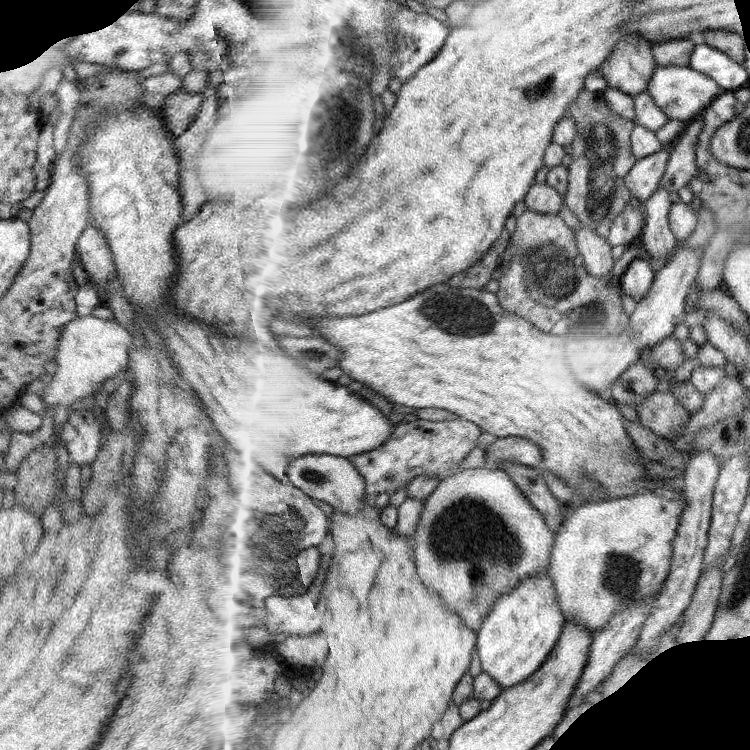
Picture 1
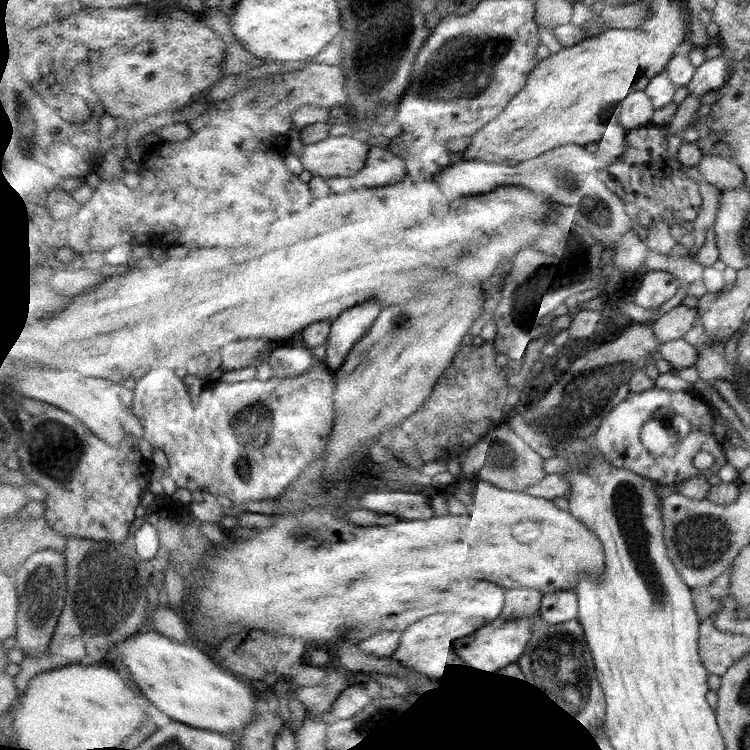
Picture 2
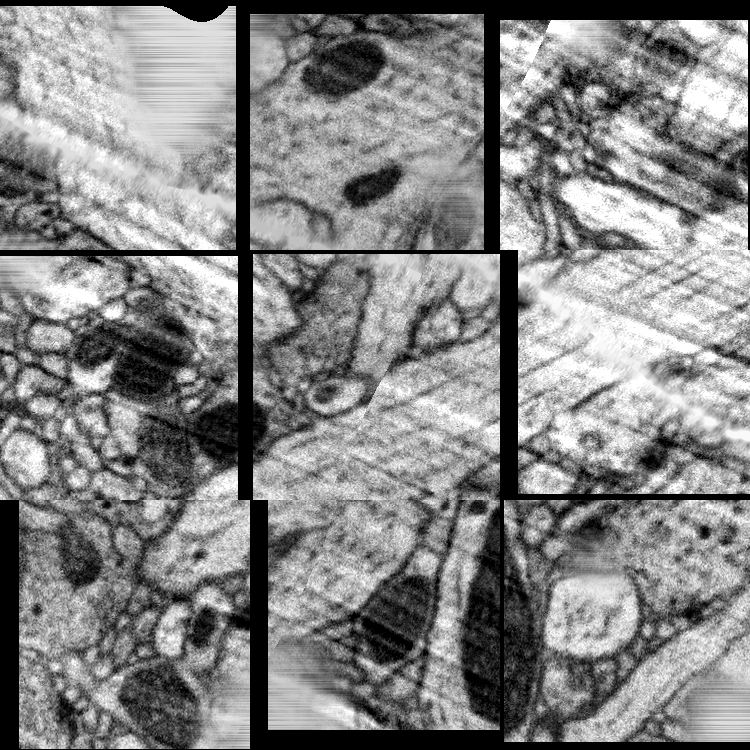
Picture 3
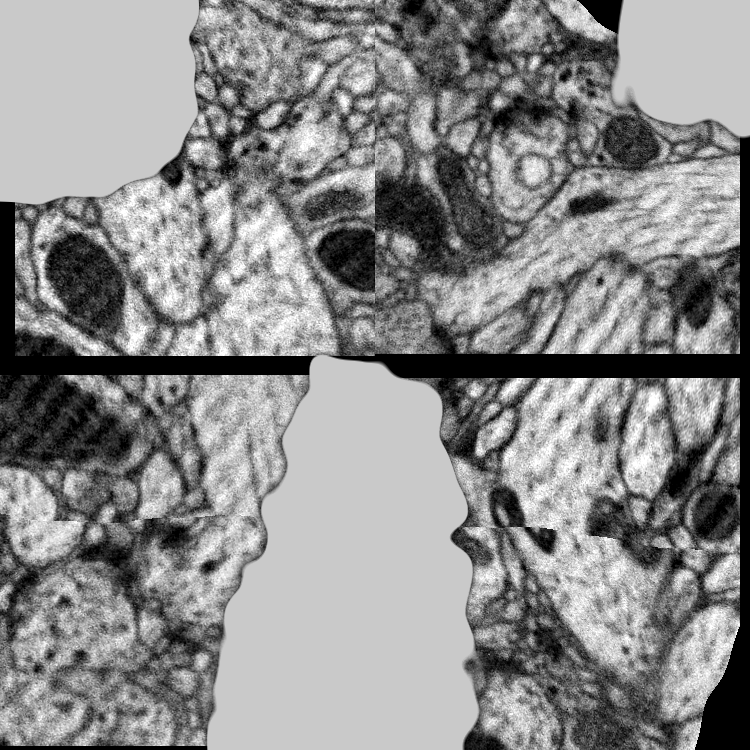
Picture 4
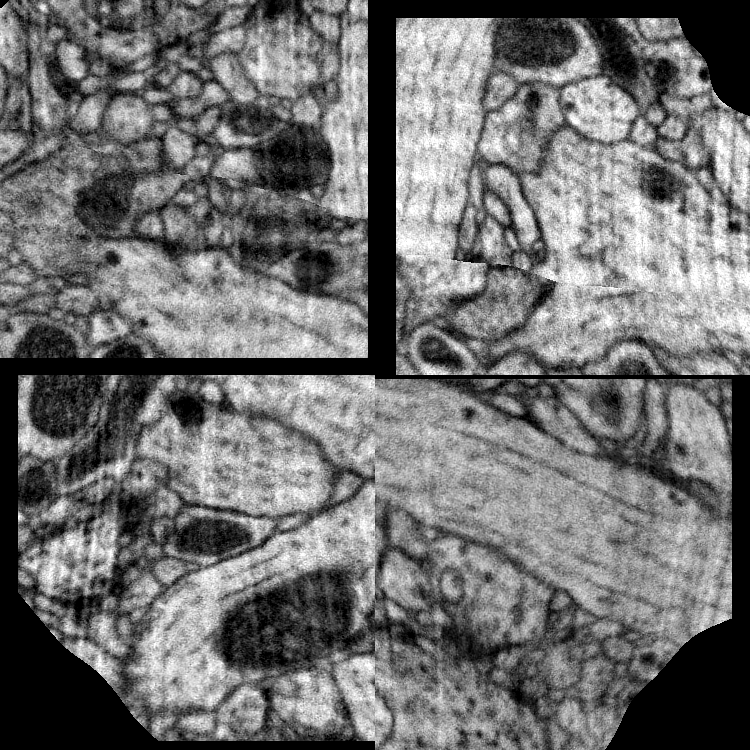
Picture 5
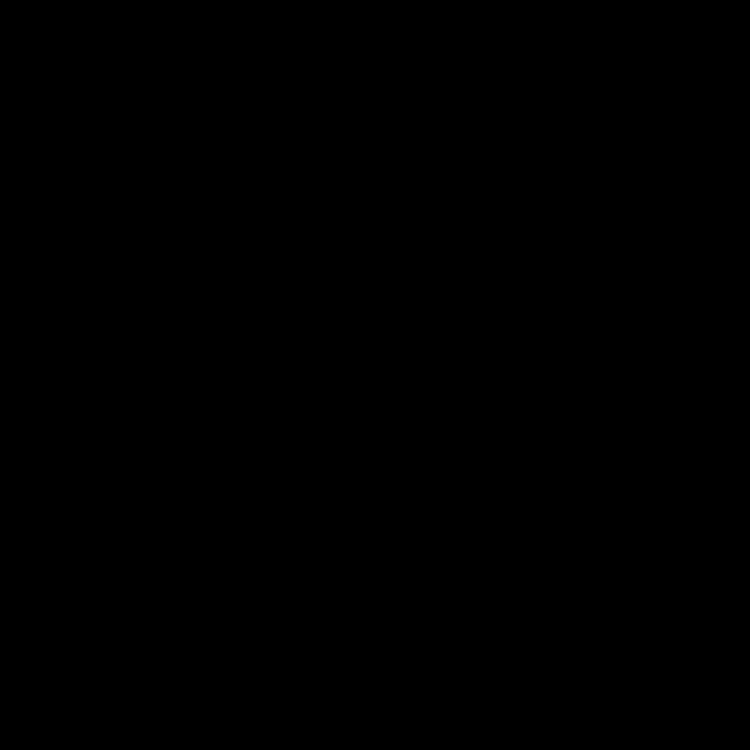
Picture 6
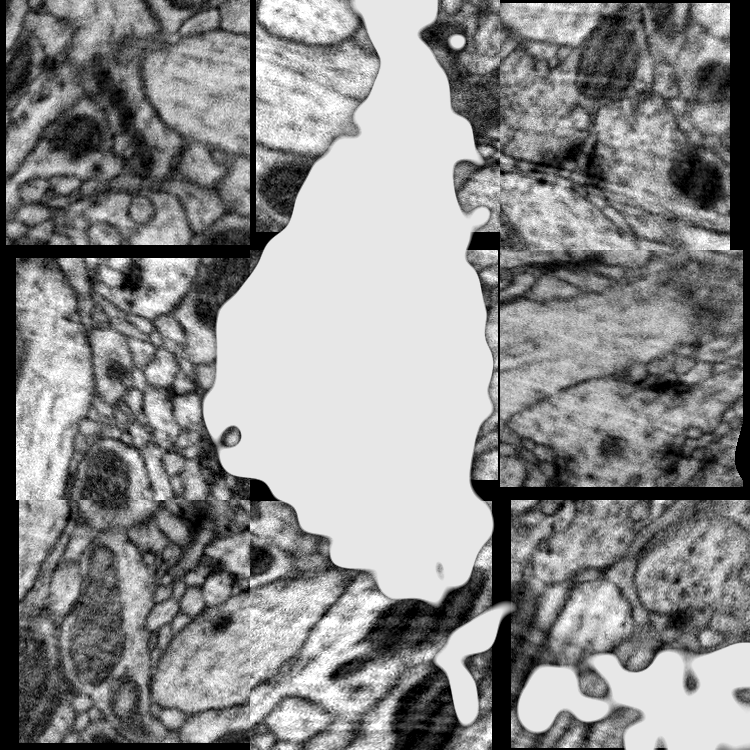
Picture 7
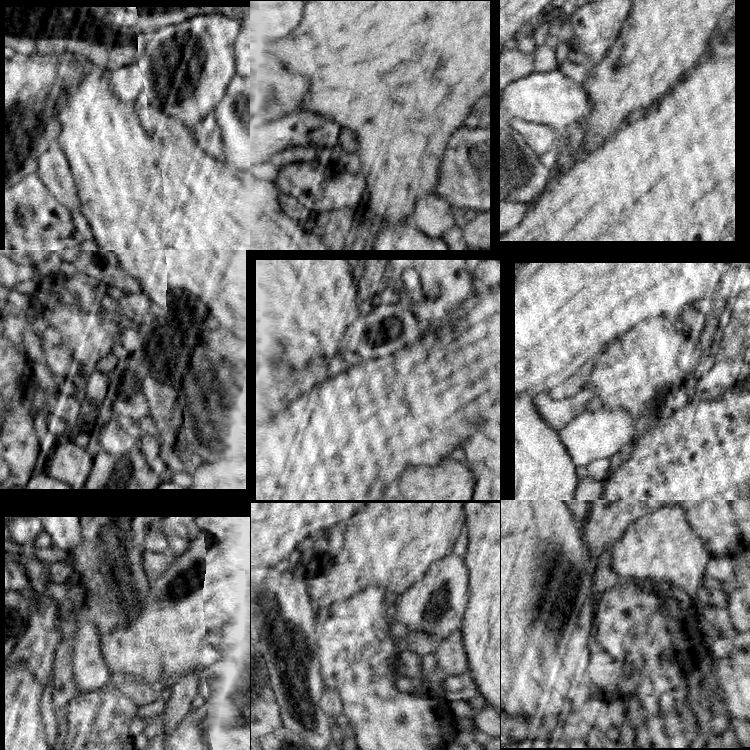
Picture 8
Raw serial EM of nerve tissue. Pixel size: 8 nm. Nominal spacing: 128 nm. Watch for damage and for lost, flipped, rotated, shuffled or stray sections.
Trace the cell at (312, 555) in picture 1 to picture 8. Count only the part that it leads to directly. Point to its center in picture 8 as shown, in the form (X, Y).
(552, 99)

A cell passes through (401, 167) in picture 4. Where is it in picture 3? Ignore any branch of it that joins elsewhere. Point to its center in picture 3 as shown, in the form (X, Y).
(88, 410)

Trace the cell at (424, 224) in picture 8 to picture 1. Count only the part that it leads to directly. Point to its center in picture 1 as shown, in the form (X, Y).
(328, 477)

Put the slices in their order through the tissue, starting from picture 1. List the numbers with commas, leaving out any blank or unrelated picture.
1, 8, 5, 3, 4, 2, 7

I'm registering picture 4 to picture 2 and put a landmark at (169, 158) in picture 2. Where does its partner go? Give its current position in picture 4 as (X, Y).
(174, 628)

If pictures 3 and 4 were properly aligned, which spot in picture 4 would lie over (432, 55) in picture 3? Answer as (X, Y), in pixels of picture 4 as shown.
(649, 615)

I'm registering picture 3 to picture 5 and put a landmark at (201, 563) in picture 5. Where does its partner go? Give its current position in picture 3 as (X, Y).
(413, 652)

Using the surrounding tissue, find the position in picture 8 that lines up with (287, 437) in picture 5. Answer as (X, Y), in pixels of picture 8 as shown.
(389, 493)

